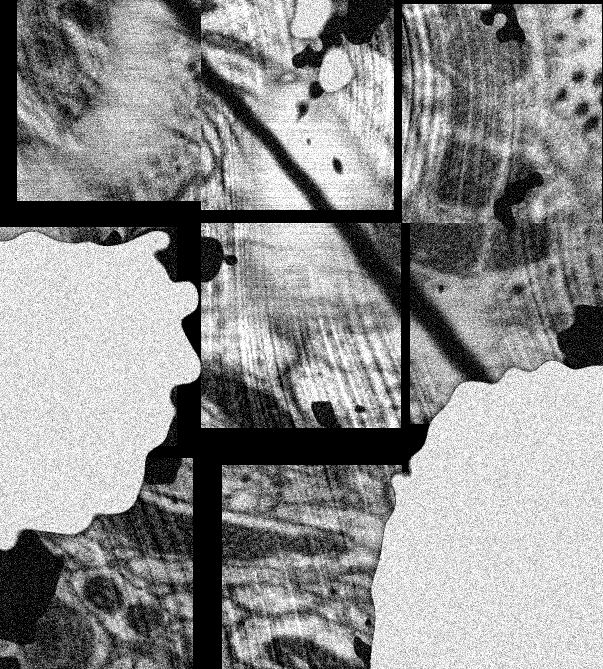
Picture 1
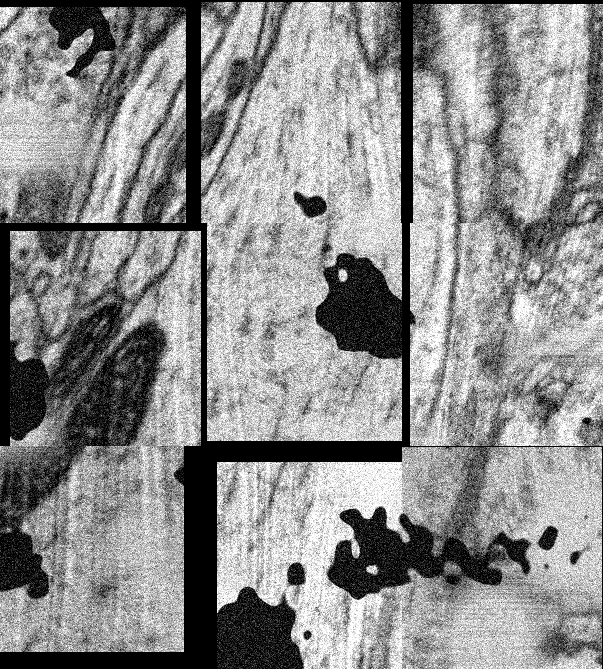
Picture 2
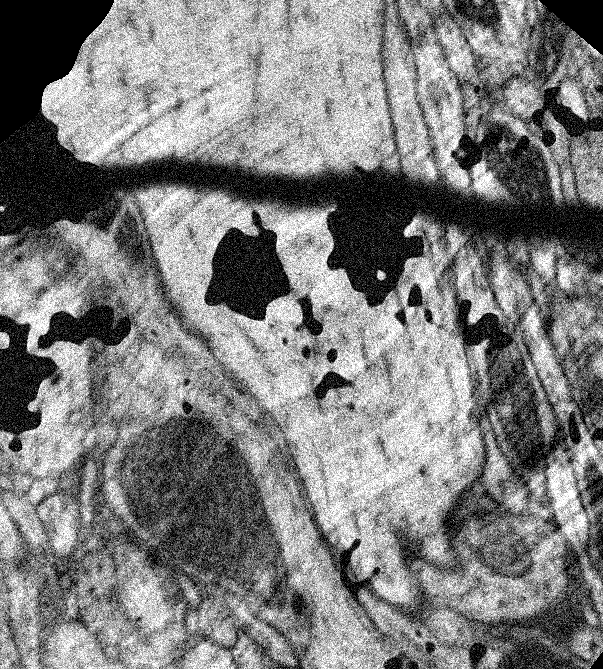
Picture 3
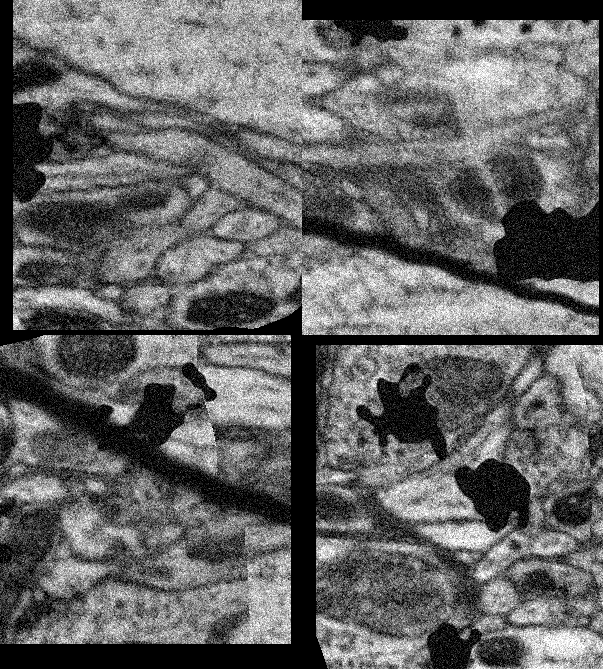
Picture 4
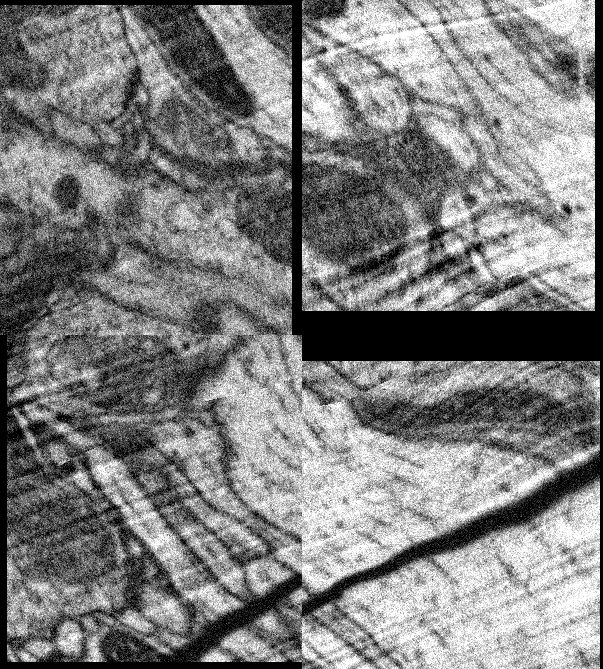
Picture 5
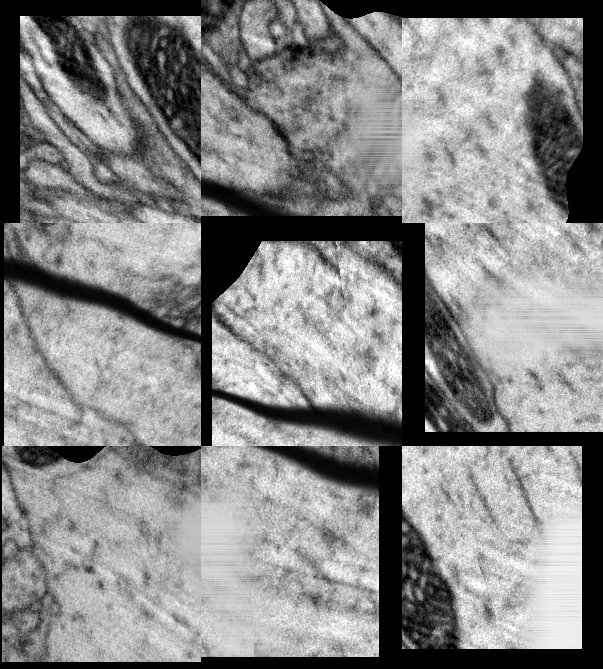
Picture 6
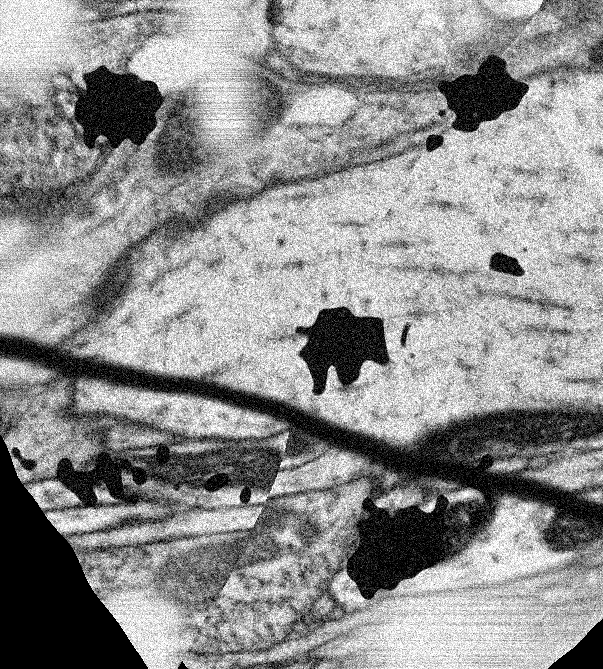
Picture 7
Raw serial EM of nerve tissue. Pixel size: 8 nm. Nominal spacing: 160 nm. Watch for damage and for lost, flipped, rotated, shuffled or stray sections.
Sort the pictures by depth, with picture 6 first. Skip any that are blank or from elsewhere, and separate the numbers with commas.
6, 2, 7, 3, 5, 4, 1

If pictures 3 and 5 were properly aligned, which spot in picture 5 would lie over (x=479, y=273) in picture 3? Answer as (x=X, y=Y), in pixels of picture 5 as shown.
(x=247, y=571)

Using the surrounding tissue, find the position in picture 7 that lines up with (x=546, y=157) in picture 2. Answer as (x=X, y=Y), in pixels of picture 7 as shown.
(x=60, y=190)

